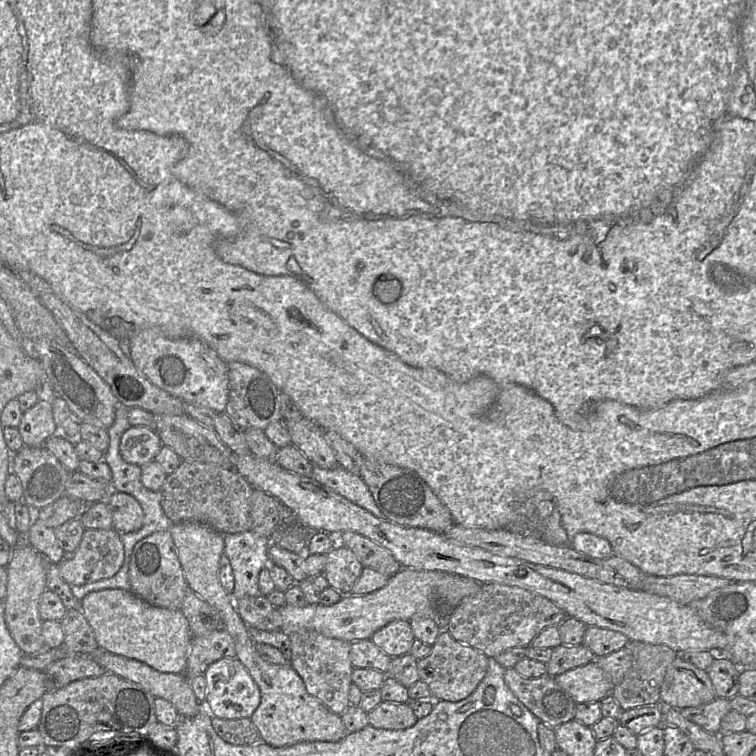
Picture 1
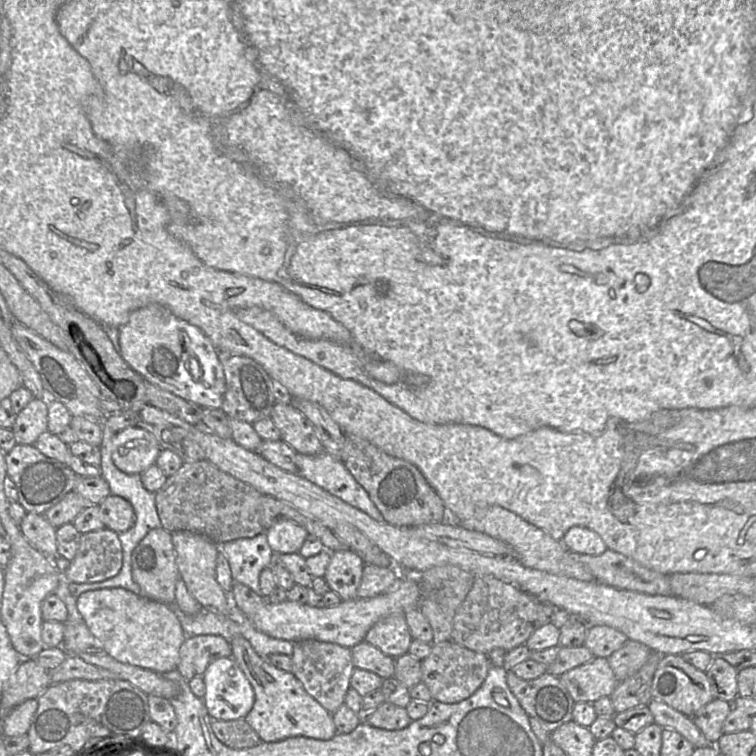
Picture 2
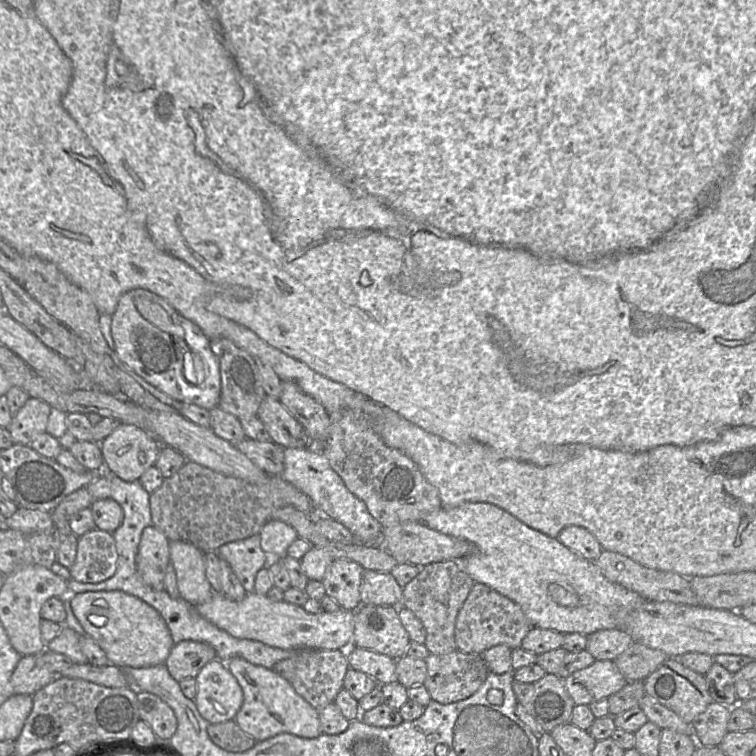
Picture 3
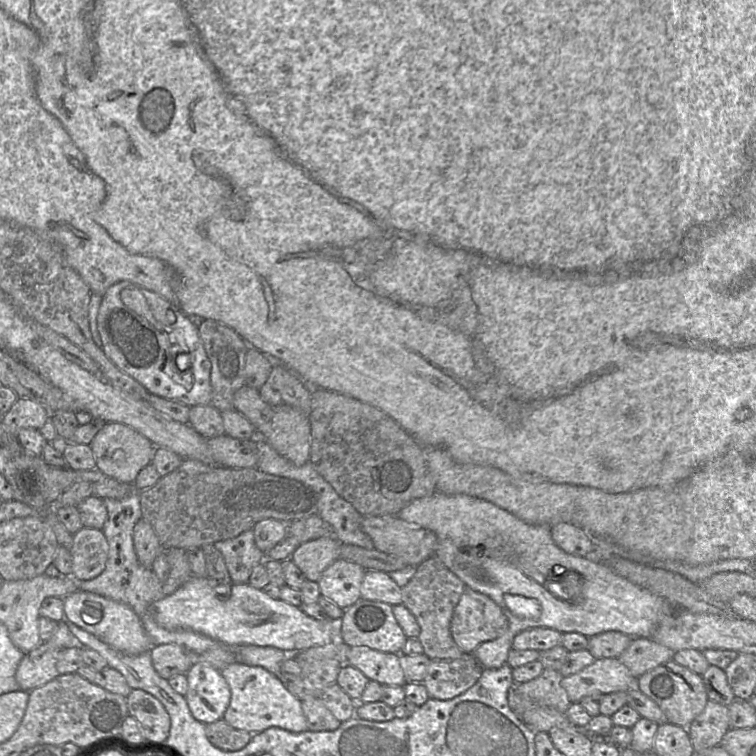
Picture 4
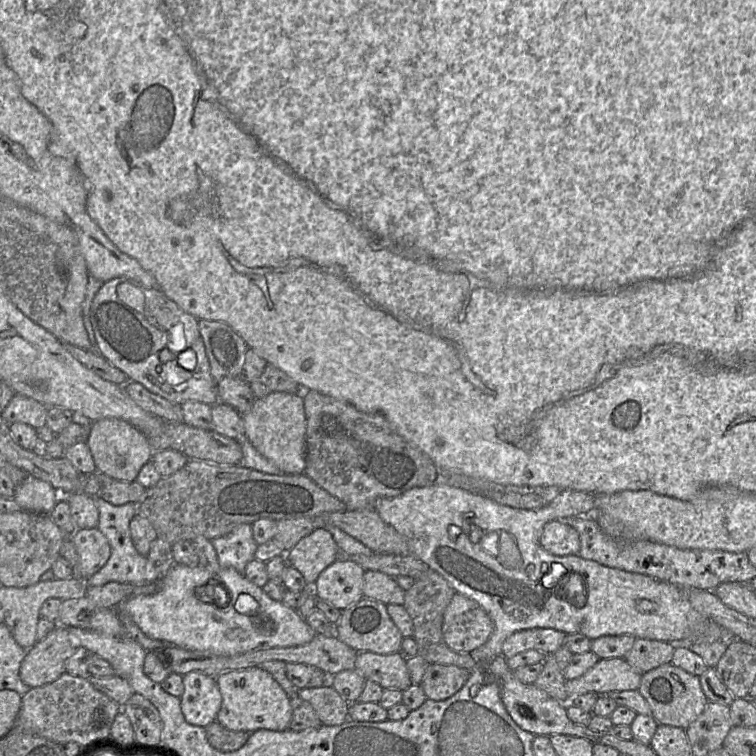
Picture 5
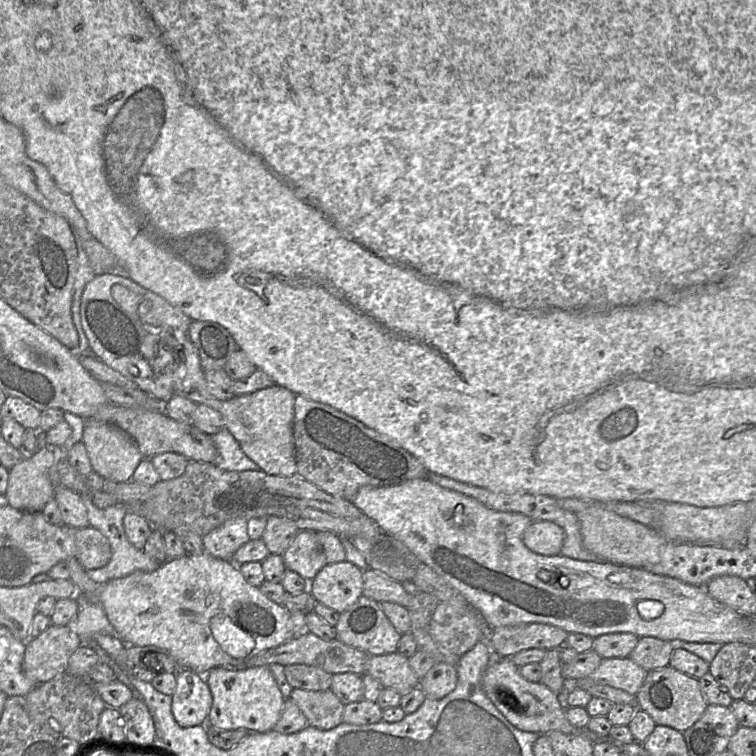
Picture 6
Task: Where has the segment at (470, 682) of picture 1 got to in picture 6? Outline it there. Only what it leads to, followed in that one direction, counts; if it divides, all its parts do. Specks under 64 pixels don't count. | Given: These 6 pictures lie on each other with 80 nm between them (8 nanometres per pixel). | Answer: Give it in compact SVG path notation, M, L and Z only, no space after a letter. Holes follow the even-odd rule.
M437 662L420 680L420 688L426 698L441 699L451 693L457 684L456 665Z

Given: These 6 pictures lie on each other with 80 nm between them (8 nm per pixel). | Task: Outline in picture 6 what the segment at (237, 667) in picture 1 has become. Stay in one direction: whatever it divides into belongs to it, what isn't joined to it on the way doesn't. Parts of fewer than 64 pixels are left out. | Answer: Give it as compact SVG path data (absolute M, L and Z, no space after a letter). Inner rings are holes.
M190 669L177 673L171 710L183 728L205 724L212 707L212 695L205 677Z

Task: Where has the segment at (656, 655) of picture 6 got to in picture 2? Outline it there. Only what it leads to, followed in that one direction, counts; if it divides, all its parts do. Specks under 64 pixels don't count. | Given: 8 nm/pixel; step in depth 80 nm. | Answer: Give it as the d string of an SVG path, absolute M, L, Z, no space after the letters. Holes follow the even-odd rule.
M629 640L608 657L608 662L618 681L624 681L643 667L652 652L646 645Z

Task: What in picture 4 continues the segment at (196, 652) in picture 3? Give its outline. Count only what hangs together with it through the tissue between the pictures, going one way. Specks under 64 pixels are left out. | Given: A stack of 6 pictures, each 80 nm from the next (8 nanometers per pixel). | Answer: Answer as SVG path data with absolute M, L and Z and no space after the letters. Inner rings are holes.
M162 644L150 651L152 664L156 672L168 680L178 674L186 674L193 666L189 651L176 644Z

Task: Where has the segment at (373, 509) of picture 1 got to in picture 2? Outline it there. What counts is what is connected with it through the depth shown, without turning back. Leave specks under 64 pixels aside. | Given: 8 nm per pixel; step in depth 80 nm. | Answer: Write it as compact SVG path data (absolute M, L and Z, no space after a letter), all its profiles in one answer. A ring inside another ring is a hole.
M325 451L312 456L297 453L296 465L297 475L368 514L377 522L385 522L366 490L341 461Z

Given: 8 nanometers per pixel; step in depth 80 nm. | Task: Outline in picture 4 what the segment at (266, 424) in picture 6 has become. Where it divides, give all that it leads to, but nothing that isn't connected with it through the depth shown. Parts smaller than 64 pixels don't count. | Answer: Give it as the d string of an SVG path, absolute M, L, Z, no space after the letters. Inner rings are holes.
M286 404L273 406L269 433L262 437L280 456L296 466L309 461L311 427L308 416L300 409Z

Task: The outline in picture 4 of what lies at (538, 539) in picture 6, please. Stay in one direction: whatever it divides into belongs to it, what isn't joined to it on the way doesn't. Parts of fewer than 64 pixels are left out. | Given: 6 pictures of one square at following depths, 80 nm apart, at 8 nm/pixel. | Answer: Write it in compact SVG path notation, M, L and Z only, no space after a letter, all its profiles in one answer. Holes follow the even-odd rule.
M557 523L550 531L555 544L568 554L585 557L592 550L592 537L581 527Z

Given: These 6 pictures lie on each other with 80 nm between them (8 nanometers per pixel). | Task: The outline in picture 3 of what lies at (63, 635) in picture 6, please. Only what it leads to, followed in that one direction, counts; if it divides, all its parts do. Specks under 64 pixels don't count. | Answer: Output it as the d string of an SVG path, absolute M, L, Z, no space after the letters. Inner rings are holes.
M45 652L22 656L14 669L11 685L14 694L33 696L41 688L48 685L56 677L45 662Z

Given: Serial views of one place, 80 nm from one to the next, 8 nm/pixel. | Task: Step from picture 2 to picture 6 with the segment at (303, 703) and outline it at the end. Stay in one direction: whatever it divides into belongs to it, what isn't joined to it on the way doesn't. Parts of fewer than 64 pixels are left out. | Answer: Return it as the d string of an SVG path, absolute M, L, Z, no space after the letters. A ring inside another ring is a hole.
M269 666L216 667L203 676L211 691L213 702L206 723L201 725L212 725L223 730L247 729L258 733L274 730L286 699L278 688Z

